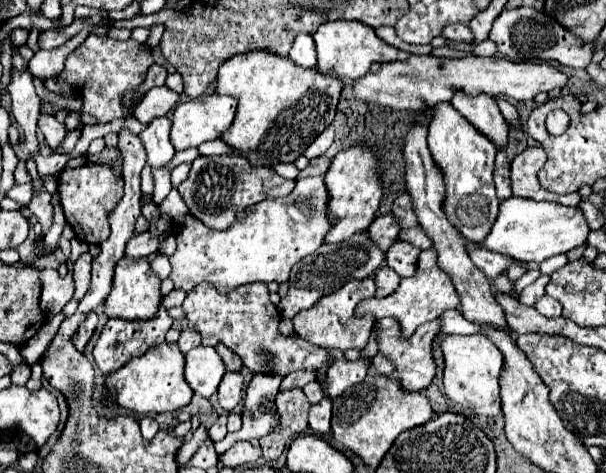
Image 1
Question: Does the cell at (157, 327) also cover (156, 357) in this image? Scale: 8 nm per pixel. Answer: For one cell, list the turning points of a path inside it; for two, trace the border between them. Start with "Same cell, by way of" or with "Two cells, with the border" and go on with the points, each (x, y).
Two cells, with the border (107, 376), (119, 371), (130, 359), (141, 357), (152, 347), (160, 346), (165, 342)

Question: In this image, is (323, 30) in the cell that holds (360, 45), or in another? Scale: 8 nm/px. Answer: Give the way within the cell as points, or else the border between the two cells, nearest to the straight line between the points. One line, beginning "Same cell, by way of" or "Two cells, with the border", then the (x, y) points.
Same cell, by way of (342, 41)

